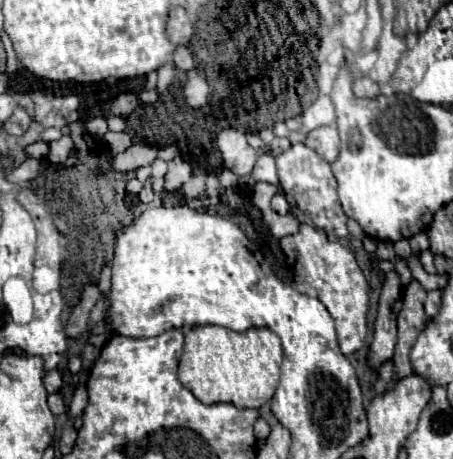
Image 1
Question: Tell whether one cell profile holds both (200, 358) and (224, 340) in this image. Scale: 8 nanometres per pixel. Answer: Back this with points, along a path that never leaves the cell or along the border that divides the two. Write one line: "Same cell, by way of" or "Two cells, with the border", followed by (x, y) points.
Same cell, by way of (215, 349)

